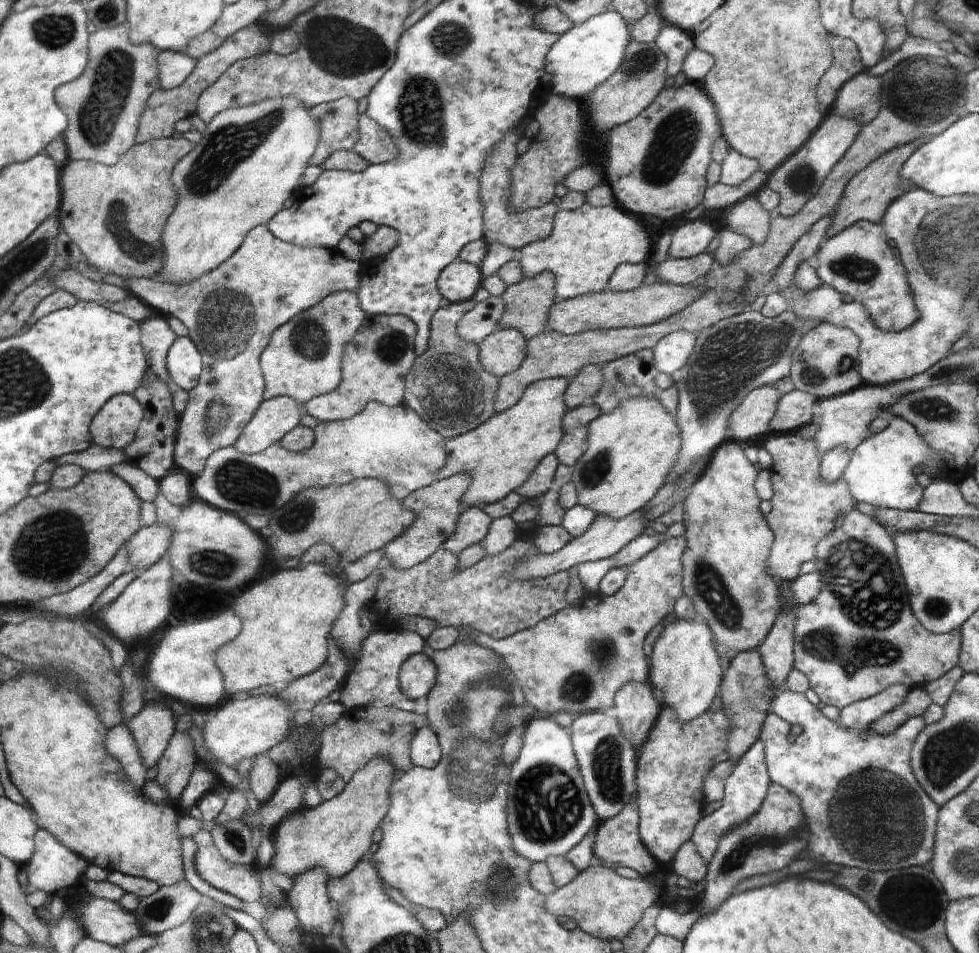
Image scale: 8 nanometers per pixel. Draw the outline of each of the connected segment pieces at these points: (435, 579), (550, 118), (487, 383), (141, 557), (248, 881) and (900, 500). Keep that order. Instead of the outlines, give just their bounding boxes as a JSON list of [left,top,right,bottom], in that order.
[[366,533,570,640],[509,95,582,212],[406,300,500,439],[128,524,174,572],[193,826,262,903],[840,416,938,512]]

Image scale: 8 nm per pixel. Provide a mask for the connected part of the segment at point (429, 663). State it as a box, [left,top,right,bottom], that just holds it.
[398,653,437,700]

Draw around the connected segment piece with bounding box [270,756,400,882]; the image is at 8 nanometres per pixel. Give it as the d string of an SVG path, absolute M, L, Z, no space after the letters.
M376 756L362 766L335 798L318 806L303 806L286 817L274 830L276 854L270 867L293 882L312 868L322 868L328 878L348 875L372 846L372 835L392 807L390 788L400 773L386 758Z

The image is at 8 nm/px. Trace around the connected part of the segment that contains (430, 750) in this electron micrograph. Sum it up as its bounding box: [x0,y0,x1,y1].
[410,726,441,769]

